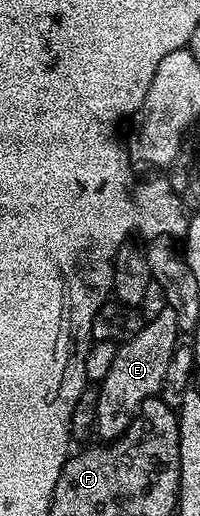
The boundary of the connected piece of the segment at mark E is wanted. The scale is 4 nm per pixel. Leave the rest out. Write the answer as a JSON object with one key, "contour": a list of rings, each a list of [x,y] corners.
{"contour":[[[165,308],[142,325],[140,334],[136,338],[118,345],[116,358],[112,358],[112,370],[108,370],[106,377],[97,385],[98,401],[96,402],[96,418],[93,431],[98,432],[98,440],[109,442],[117,440],[125,432],[129,424],[138,415],[138,408],[148,399],[157,397],[166,382],[168,366],[174,362],[180,333],[176,314],[170,308]]]}

